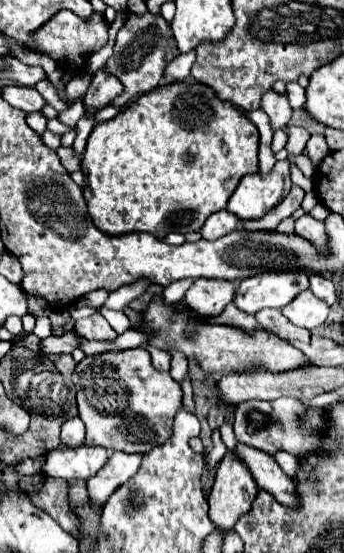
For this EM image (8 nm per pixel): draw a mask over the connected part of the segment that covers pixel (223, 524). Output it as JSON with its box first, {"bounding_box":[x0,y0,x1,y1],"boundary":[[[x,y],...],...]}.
{"bounding_box":[208,454,258,532],"boundary":[[[226,454],[220,460],[216,482],[208,498],[208,516],[216,524],[216,530],[230,532],[238,518],[252,508],[256,494],[258,486],[248,468],[236,460],[234,454]]]}

